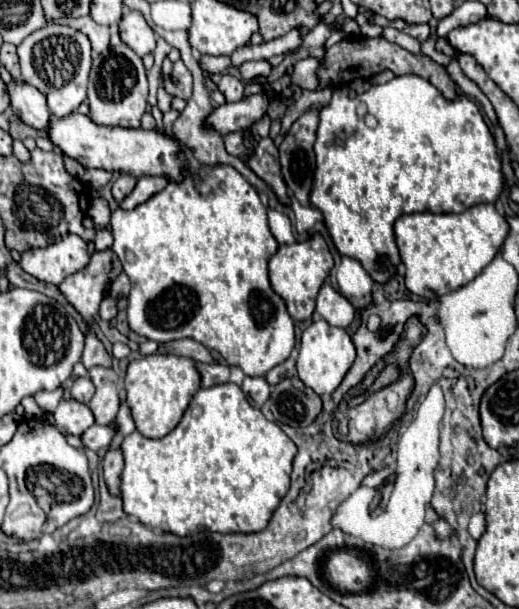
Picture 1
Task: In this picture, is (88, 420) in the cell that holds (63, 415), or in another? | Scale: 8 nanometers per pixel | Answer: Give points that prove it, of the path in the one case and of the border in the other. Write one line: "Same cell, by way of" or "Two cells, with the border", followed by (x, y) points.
Same cell, by way of (75, 416)

